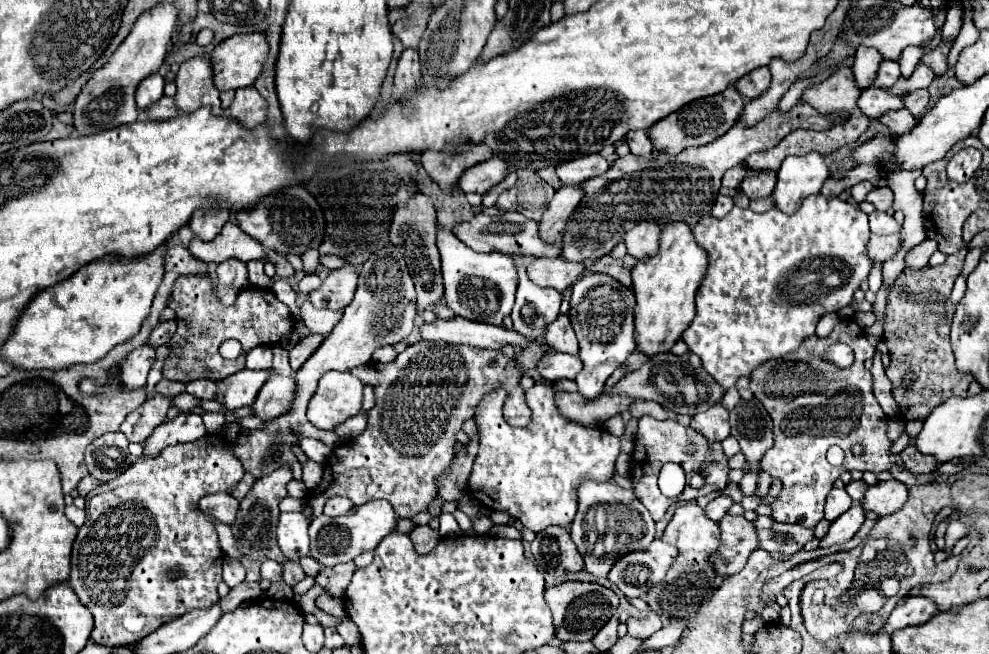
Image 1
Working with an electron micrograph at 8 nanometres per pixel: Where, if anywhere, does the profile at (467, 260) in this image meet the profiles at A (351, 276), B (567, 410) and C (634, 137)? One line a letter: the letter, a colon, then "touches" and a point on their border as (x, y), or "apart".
A: apart
B: apart
C: apart

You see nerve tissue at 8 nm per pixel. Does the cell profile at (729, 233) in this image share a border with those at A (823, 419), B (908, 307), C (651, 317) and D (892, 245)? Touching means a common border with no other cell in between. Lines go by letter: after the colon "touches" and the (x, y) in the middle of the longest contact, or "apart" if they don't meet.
A: touches (781, 357)
B: apart
C: touches (702, 279)
D: touches (867, 250)

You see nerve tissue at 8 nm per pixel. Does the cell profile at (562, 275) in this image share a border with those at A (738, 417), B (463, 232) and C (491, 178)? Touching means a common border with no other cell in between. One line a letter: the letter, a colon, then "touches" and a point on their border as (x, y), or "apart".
A: apart
B: touches (544, 257)
C: apart

